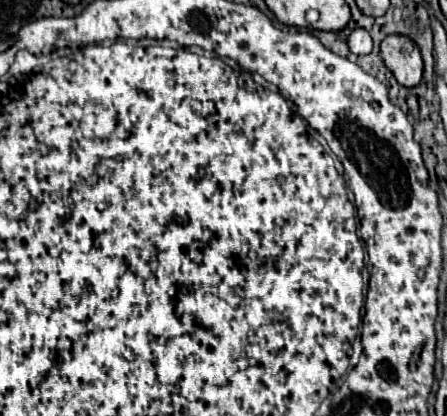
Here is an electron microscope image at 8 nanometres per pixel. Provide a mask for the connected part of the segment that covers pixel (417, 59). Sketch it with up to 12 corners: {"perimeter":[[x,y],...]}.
{"perimeter":[[386,36],[380,58],[402,86],[420,84],[422,56],[408,36]]}

